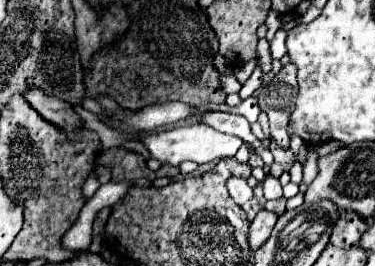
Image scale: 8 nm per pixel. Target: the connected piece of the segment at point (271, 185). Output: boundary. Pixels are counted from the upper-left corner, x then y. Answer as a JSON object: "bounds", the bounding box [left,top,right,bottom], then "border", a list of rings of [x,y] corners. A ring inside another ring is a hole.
{"bounds":[263,174,283,199],"border":[[[267,174],[263,181],[263,193],[266,199],[279,199],[283,196],[283,187],[279,179]]]}

